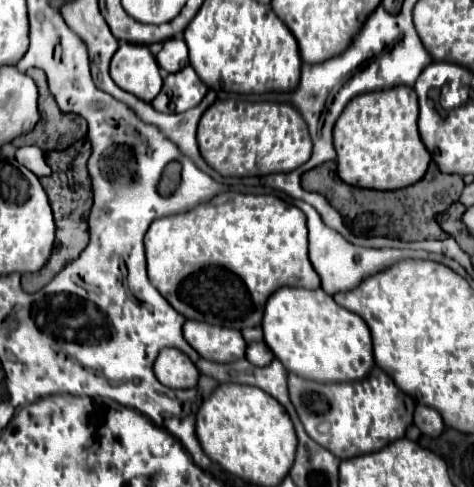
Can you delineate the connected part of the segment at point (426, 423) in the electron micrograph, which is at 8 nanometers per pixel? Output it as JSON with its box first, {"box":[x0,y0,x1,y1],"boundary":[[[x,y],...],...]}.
{"box":[415,405,445,437],"boundary":[[[419,405],[419,407],[415,409],[415,425],[421,429],[421,433],[431,435],[431,437],[441,435],[441,431],[443,431],[443,427],[445,427],[441,415],[439,415],[435,409],[425,407],[425,405]]]}

